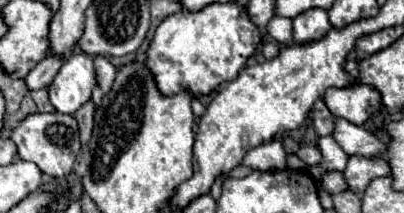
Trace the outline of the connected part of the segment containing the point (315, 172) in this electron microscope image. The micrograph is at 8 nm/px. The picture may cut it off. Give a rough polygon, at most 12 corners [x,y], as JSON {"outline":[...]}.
{"outline":[[325,136],[319,140],[321,162],[307,172],[317,180],[325,172],[341,172],[347,154]]}

